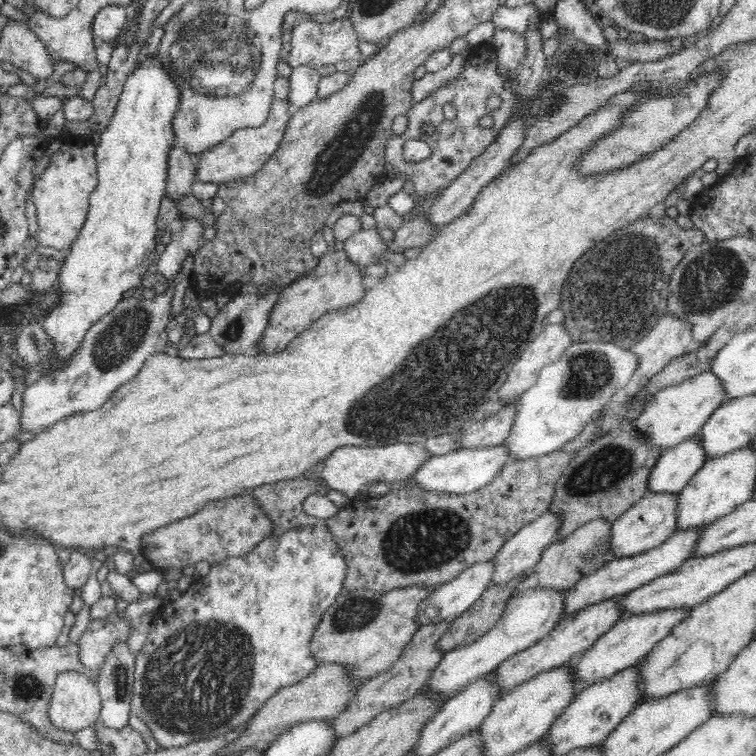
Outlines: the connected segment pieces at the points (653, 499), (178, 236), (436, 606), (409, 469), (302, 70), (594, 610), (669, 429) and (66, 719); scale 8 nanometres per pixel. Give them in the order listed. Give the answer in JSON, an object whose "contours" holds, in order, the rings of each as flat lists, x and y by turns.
{"contours":[[[648,492,612,523,607,545,613,558,633,557,660,546,674,531,679,492]],[[186,217,183,223,177,222,172,243,165,248,164,253,157,260,157,271,167,276,169,281,174,278,174,274,178,274,182,260,186,260,189,253,196,254,200,243,204,241,202,225,196,219]],[[494,559,464,569,457,577,440,585,428,598,422,600,415,620,419,621,420,626,430,622,453,621,492,586,494,569]],[[396,443,373,447,343,446,332,451,324,460,320,476,332,490,344,493,351,500,367,484,384,482,393,487,404,486,404,482,412,478,430,458,434,458,434,455,422,443]],[[308,64,292,67,290,78,289,104,306,107,316,99,316,92,321,76,317,69]],[[614,597,590,605,586,609,578,610,577,613,565,615,559,620,559,624,554,627,554,630,549,635,539,639,534,646,518,651,504,662,499,663,490,673,491,680,499,685,499,692,503,693,505,689,512,689,515,685,528,682,530,678,544,673,545,670,568,664,572,659,586,651,620,620,622,620,621,610,618,608,618,602,615,602]],[[711,371,694,373,692,378,677,385,667,386,658,391,643,408,642,414,634,422,641,434,649,438,649,442,660,448,672,448,694,436,698,436,707,419,717,408,727,402,723,392,723,382]],[[66,671,57,674,55,687,49,701,46,716,56,729,73,734,79,732,84,735,86,730,95,727,99,722,101,696,97,684,84,673]]]}

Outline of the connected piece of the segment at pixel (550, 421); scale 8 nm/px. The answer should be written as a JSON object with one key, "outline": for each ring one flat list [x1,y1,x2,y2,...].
{"outline":[[574,342,556,362,546,365,540,371,534,386,514,401,515,423,503,444,508,450,508,457,512,458,512,462,522,462,562,449,567,442,576,438,586,428,599,411,604,410,617,390,627,386,638,367,638,357,630,349,624,349,614,342]]}

